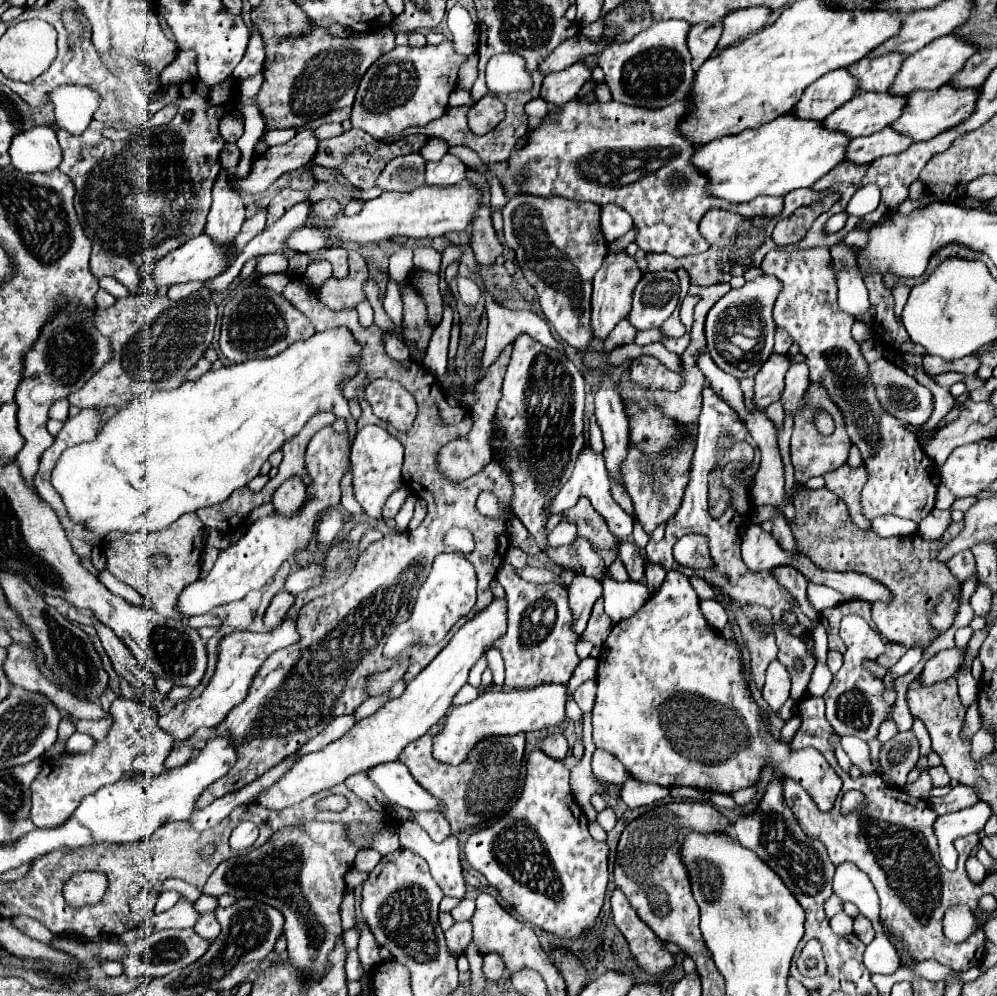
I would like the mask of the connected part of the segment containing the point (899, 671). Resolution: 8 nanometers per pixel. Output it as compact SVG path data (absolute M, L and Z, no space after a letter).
M912 646L912 648L908 648L906 654L898 660L898 664L892 666L890 674L884 676L884 682L888 684L888 688L894 686L894 678L896 678L896 676L904 676L904 674L908 674L908 672L920 662L920 658L922 658L922 646Z

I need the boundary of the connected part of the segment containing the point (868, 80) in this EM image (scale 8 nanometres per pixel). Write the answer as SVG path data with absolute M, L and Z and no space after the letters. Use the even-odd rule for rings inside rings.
M888 52L888 56L880 56L876 60L862 58L856 64L852 64L848 68L848 72L858 80L858 88L862 92L886 92L888 90L888 84L892 84L894 76L896 76L896 72L900 68L900 60L904 60L904 56L900 56L898 52Z

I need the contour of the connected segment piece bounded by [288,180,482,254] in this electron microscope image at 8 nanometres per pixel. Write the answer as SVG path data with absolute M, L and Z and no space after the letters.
M462 180L460 184L452 188L432 188L424 186L416 192L382 192L378 198L366 202L362 210L354 216L338 216L332 222L306 222L304 226L296 228L292 236L288 238L288 248L298 254L310 254L322 248L334 248L344 242L350 244L374 244L384 242L394 236L406 236L406 238L432 238L442 236L454 230L464 230L480 206L482 194L478 188L474 188L468 180Z

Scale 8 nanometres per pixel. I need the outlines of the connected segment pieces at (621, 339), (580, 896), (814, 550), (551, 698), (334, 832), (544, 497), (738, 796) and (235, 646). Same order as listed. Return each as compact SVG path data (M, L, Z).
M622 320L612 330L612 336L608 336L608 342L604 342L604 354L610 354L618 346L624 346L624 344L634 342L634 336L636 336L636 328L632 330L632 324L628 324L628 320Z
M532 750L526 758L526 778L520 798L510 806L508 814L504 812L492 826L474 830L462 848L468 864L484 874L490 886L494 886L526 922L564 940L580 940L582 932L594 930L608 884L608 844L596 842L590 836L588 820L580 808L570 792L570 770L560 760Z
M828 488L800 490L792 502L796 506L796 524L792 524L792 532L798 550L824 570L860 572L884 584L890 590L892 600L872 604L872 620L878 632L886 640L896 640L904 646L920 644L920 640L924 640L926 648L936 638L932 636L932 628L928 628L928 604L940 596L940 590L952 588L952 574L946 564L934 560L936 548L942 548L964 524L952 522L944 538L936 542L926 542L918 534L880 538L872 528L860 530L852 522L848 506Z
M542 684L536 688L524 688L524 690L488 690L480 694L476 700L454 706L444 716L442 730L434 736L434 758L442 764L458 766L462 764L468 754L474 750L474 746L480 740L486 740L490 736L514 736L514 734L526 734L534 730L542 730L548 726L558 726L564 722L568 690L562 684Z
M302 822L296 826L282 828L276 832L264 846L252 850L250 854L232 858L222 862L212 876L204 884L204 894L220 898L222 894L232 894L234 898L254 898L258 902L266 902L282 912L284 916L284 934L288 938L288 956L300 970L308 972L310 976L318 976L326 968L326 956L334 948L342 926L340 926L340 904L346 890L344 876L354 864L354 856L358 854L360 846L352 844L346 838L346 824L342 822Z
M524 334L524 336L518 336L516 340L514 340L514 350L512 350L512 358L510 358L510 364L508 364L508 370L506 370L506 376L504 376L504 384L502 384L502 402L500 402L500 424L494 424L496 426L496 430L500 428L500 432L502 432L502 436L500 436L500 440L490 440L490 446L492 446L492 450L504 450L504 454L502 454L502 466L506 468L506 472L508 472L508 476L510 476L510 482L514 484L514 496L512 496L512 500L510 500L510 510L512 510L512 514L526 526L526 530L532 534L532 538L534 538L534 542L536 542L536 546L542 550L542 552L546 552L548 554L548 558L556 564L556 566L560 566L562 570L568 570L568 572L578 572L578 570L572 570L572 568L576 568L576 562L578 564L584 564L584 572L578 572L578 574L584 574L584 576L590 576L590 578L596 578L598 582L602 582L606 576L608 576L608 568L606 568L606 564L604 564L604 560L602 560L602 556L598 554L598 550L594 550L592 548L592 544L588 542L588 540L584 540L582 536L576 536L570 544L566 544L566 546L560 546L558 550L552 550L552 548L548 548L548 534L546 534L546 522L548 522L548 516L546 516L546 508L550 506L550 502L554 500L554 496L560 492L560 488L570 480L570 476L572 476L572 470L574 470L574 464L576 464L576 460L578 460L578 454L580 454L580 450L584 448L584 376L582 376L582 372L570 362L570 358L564 354L564 352L558 352L558 350L554 350L554 348L546 348L546 346L542 346L540 342L536 342L536 340L532 340L528 334Z
M750 786L750 788L746 788L746 790L738 790L738 792L734 792L732 798L736 800L736 804L746 806L746 804L750 804L750 802L756 798L756 792L758 792L758 788L756 788L756 786Z
M284 620L276 630L270 630L268 634L234 632L234 634L224 636L220 640L220 654L218 654L216 674L212 676L208 688L198 698L188 698L182 704L178 704L176 708L172 708L168 714L160 716L158 726L174 738L174 744L182 744L184 740L188 740L202 726L204 728L216 728L228 716L228 712L244 700L260 664L264 664L264 660L272 652L284 648L284 646L290 646L294 642L298 642L298 632L296 632L296 622L294 620Z

